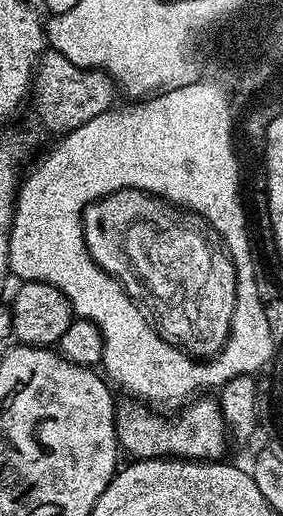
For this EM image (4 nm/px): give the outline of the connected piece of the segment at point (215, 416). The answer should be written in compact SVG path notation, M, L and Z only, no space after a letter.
M194 398L188 406L181 409L179 416L169 420L166 416L157 416L157 411L138 402L119 403L116 408L118 421L118 446L134 460L217 460L221 461L226 452L228 433L225 418L217 399L202 400Z

